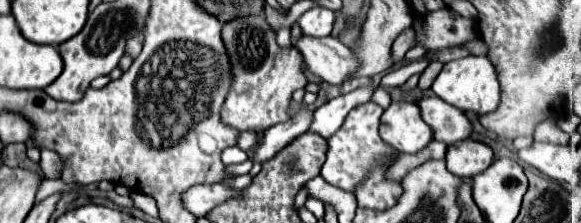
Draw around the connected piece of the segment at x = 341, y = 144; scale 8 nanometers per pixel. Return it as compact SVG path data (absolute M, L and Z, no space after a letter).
M369 101L363 103L355 109L349 111L343 127L331 137L327 139L329 143L329 151L327 151L327 161L321 167L321 177L339 187L339 189L347 189L353 191L355 185L359 185L359 181L363 181L363 177L367 177L367 173L371 171L371 167L381 159L397 159L395 149L391 149L387 143L383 143L383 139L379 137L379 119L383 115L383 109Z

